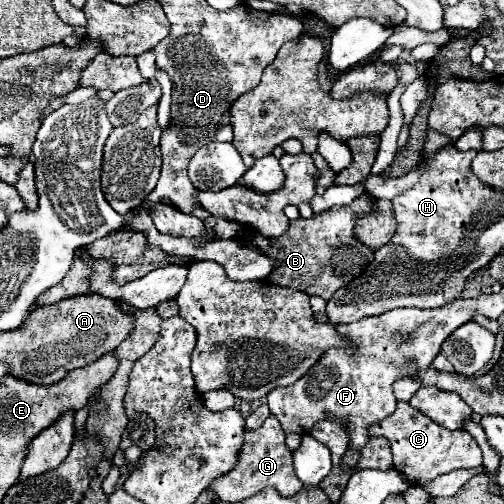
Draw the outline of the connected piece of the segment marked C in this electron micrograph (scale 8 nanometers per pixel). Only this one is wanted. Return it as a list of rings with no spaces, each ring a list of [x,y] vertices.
[[[398,402],[396,412],[374,424],[370,428],[370,436],[384,436],[390,440],[394,454],[394,468],[402,472],[410,482],[424,484],[442,474],[448,474],[458,468],[476,468],[482,466],[482,450],[476,440],[466,430],[446,430],[420,414],[408,402]]]

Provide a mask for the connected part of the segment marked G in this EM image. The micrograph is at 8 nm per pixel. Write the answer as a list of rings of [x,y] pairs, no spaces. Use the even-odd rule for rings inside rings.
[[[270,414],[260,428],[246,430],[244,434],[246,436],[244,436],[244,444],[240,448],[242,452],[236,462],[236,468],[232,468],[232,472],[228,472],[228,476],[216,478],[212,482],[212,486],[208,488],[208,492],[212,492],[214,496],[218,496],[224,502],[240,502],[268,487],[275,488],[284,497],[298,493],[302,488],[302,483],[295,474],[292,452],[288,450],[288,446],[284,442],[284,430],[280,428],[280,422],[276,420],[276,416]]]

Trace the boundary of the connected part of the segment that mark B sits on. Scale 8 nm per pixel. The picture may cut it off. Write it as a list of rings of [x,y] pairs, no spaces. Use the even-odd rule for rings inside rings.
[[[362,194],[348,206],[332,206],[308,220],[298,218],[290,222],[288,230],[282,236],[272,238],[270,248],[266,250],[266,256],[274,260],[274,270],[268,276],[272,284],[330,300],[338,288],[350,284],[374,260],[374,248],[360,244],[354,236],[356,220],[372,210],[374,200],[368,194]]]

